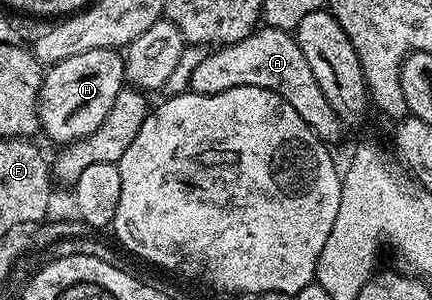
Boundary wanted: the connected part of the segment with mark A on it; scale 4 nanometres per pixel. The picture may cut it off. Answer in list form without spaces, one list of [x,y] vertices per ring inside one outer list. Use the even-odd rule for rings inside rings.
[[[256,27],[254,32],[243,38],[241,42],[224,44],[208,51],[205,62],[193,70],[190,91],[197,94],[221,94],[237,86],[257,86],[275,92],[316,132],[319,139],[332,142],[345,128],[342,120],[329,106],[325,94],[321,94],[321,86],[317,86],[317,78],[313,78],[313,70],[309,70],[309,62],[305,62],[305,54],[301,54],[301,46],[295,41],[291,32],[280,28]]]

